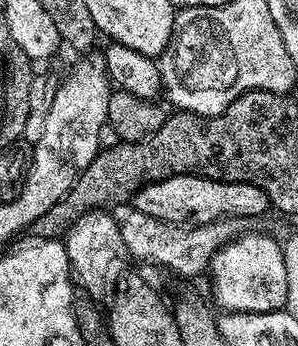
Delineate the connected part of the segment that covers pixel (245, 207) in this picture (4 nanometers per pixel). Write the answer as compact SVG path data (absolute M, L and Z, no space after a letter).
M195 175L171 176L162 182L148 183L132 198L132 205L139 212L147 212L155 220L174 222L180 226L202 226L208 222L220 222L222 218L261 218L271 210L267 192L251 183L227 183L219 179L205 179Z

